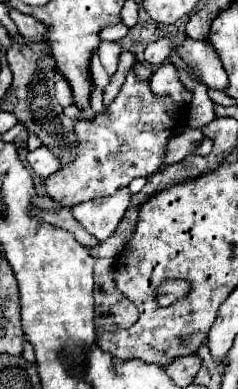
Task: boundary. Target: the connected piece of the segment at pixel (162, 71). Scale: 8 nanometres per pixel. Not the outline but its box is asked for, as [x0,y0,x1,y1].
[149,62,193,106]

